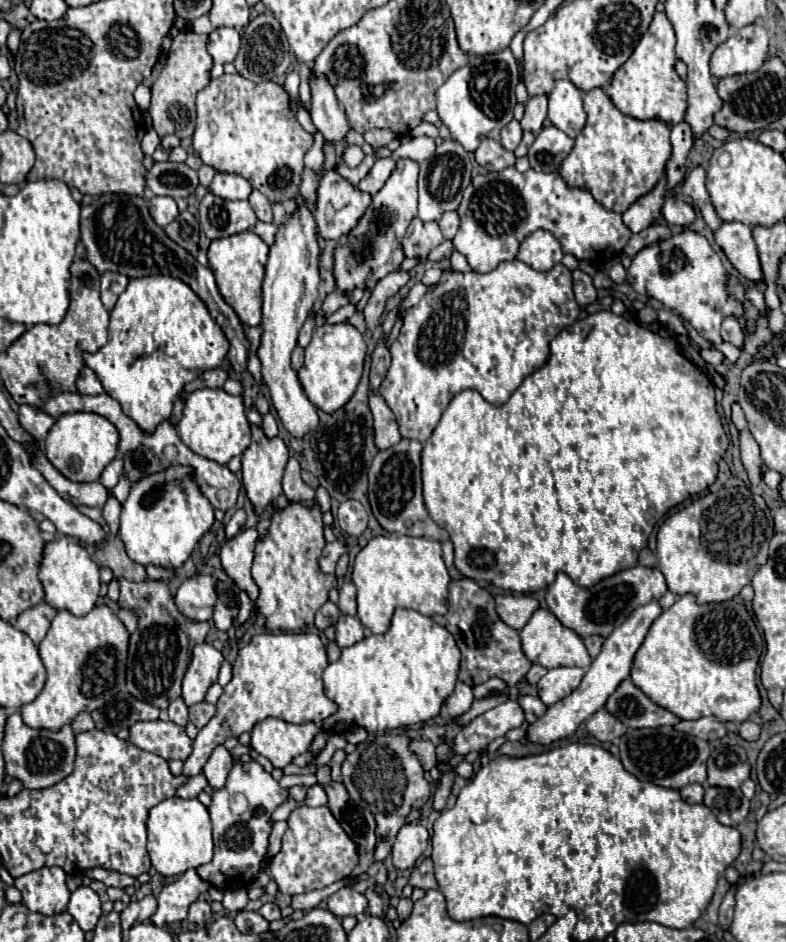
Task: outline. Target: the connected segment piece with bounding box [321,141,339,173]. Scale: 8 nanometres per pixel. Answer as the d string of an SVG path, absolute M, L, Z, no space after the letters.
M325 141L323 143L323 149L325 149L325 161L323 161L323 169L321 169L321 173L323 171L329 171L331 167L335 167L337 165L337 149L333 149L333 145L329 145L329 141Z

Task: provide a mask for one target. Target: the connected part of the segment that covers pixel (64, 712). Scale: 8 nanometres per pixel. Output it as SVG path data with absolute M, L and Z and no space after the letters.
M95 605L89 613L77 617L67 609L57 611L45 639L39 643L39 655L47 669L47 681L35 701L21 707L21 717L29 727L57 731L81 711L93 711L105 705L121 685L125 685L129 631L107 605Z

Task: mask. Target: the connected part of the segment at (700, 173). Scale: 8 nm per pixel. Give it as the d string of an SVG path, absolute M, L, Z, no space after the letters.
M697 165L695 169L691 169L691 173L683 181L683 193L693 199L695 207L699 207L705 223L715 231L721 225L721 219L717 217L715 207L711 205L709 193L705 189L705 165Z

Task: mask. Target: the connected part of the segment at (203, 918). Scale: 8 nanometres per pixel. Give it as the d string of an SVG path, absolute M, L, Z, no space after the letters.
M195 901L191 907L189 907L189 921L193 925L205 925L209 919L213 917L213 911L211 911L211 905L207 901Z

